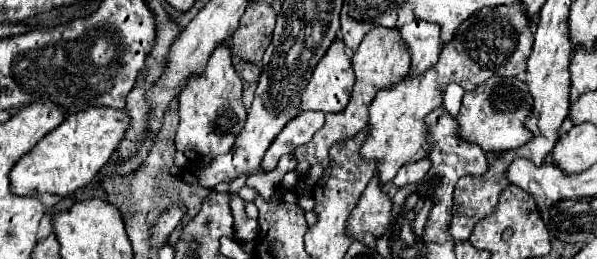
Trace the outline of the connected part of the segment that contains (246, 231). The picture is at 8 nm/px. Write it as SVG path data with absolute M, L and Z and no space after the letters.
M239 195L231 197L231 211L233 211L233 225L235 225L235 239L239 243L249 243L257 237L259 225L255 219L249 219L245 215L245 201Z

